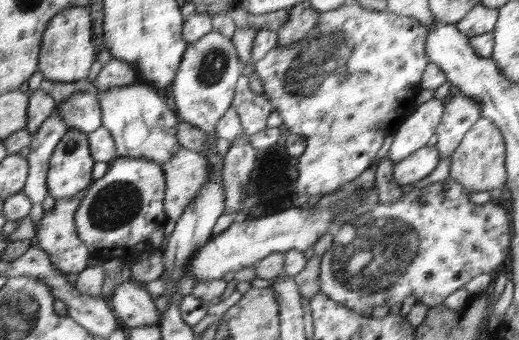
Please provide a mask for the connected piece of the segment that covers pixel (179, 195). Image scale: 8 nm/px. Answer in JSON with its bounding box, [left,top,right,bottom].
[164,146,212,221]

